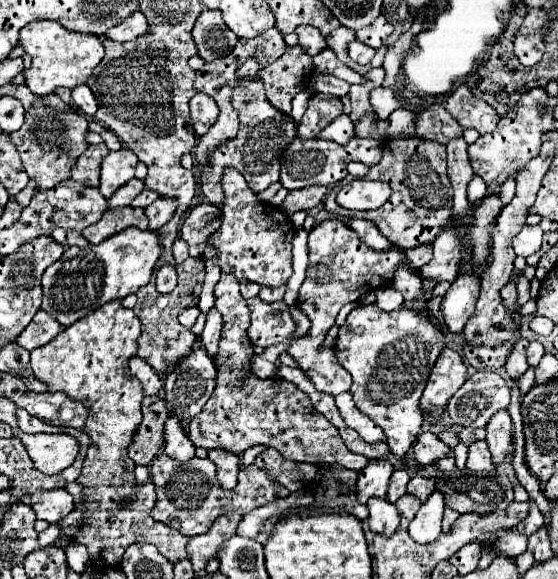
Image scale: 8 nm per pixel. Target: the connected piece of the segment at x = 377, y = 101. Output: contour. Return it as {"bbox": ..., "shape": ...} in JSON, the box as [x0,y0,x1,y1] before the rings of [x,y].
{"bbox":[372,87,402,119],"shape":[[[378,87],[372,91],[372,105],[374,105],[376,119],[388,119],[394,109],[402,107],[402,101],[394,95],[392,89]]]}

